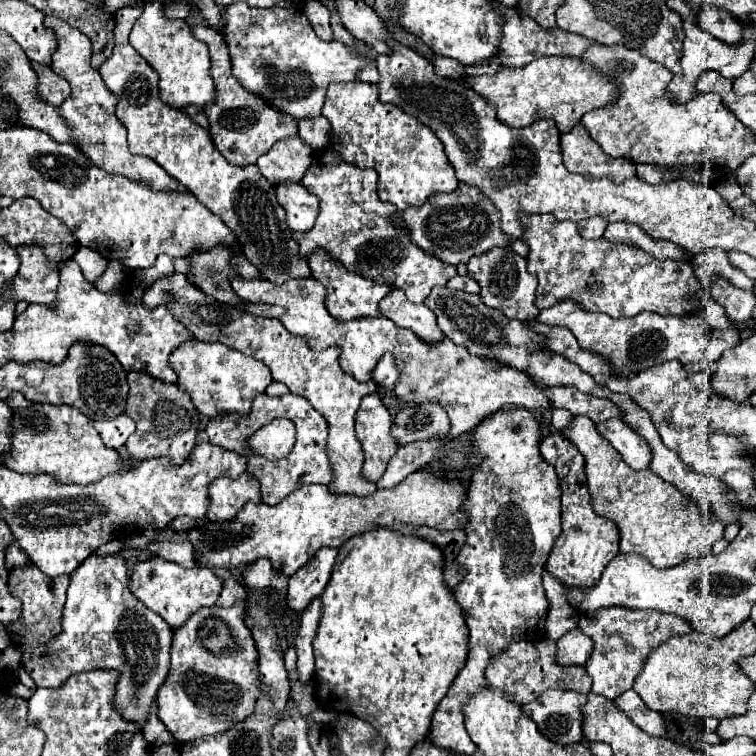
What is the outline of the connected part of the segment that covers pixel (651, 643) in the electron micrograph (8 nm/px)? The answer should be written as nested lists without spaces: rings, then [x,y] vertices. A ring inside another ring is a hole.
[[[610,606],[608,610],[598,610],[598,612],[592,612],[592,614],[582,614],[580,616],[580,624],[578,628],[590,636],[594,640],[594,650],[586,662],[586,672],[590,674],[592,678],[592,690],[594,694],[598,696],[604,696],[608,700],[614,700],[618,698],[622,692],[630,690],[632,684],[634,684],[634,678],[640,674],[648,654],[658,646],[658,644],[664,644],[668,638],[674,638],[682,632],[690,632],[692,626],[678,618],[678,616],[672,616],[672,614],[662,614],[662,612],[644,612],[644,610],[624,610],[622,606]]]

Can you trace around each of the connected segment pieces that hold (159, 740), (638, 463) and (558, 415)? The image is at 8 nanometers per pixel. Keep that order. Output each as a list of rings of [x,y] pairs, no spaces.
[[[154,698],[152,708],[150,708],[150,714],[148,714],[148,720],[146,720],[146,726],[144,726],[144,736],[146,736],[146,740],[152,746],[160,746],[160,744],[166,744],[166,742],[172,742],[174,740],[172,734],[168,734],[168,730],[164,728],[164,724],[158,720],[156,710],[158,710],[158,702]]]
[[[612,418],[608,422],[602,422],[596,426],[598,432],[610,440],[610,444],[620,452],[622,460],[632,470],[648,470],[652,460],[652,450],[648,442],[636,434],[630,426],[620,422],[618,418]]]
[[[552,410],[552,426],[558,432],[568,428],[570,422],[572,422],[572,414],[568,414],[568,410]]]

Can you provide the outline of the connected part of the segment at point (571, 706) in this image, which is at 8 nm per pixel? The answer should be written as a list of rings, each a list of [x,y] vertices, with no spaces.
[[[548,690],[540,698],[522,706],[522,712],[536,722],[538,730],[556,744],[582,742],[582,706],[586,694],[572,690]]]

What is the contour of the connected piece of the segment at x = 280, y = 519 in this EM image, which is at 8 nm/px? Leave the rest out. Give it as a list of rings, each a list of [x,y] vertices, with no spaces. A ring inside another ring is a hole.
[[[428,468],[410,474],[396,488],[376,490],[366,498],[354,494],[332,494],[324,484],[308,484],[300,486],[276,506],[246,504],[232,522],[208,522],[206,528],[194,528],[190,530],[190,542],[194,544],[200,566],[244,568],[258,558],[268,558],[276,570],[292,576],[322,546],[340,548],[352,534],[364,532],[366,526],[404,524],[430,526],[436,530],[462,530],[468,522],[466,512],[462,512],[466,490],[468,488],[462,480],[448,480],[444,472]],[[288,534],[298,542],[288,542]]]

